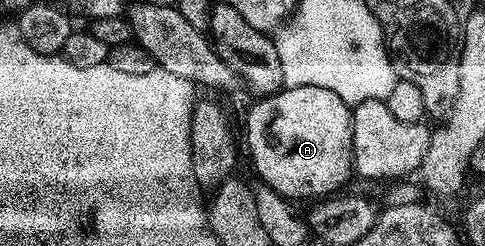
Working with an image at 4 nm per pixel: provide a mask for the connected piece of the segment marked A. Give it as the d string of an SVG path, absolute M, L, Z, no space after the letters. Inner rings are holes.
M290 86L282 88L275 94L267 94L256 99L258 102L249 110L249 115L245 118L245 142L243 138L243 146L249 149L249 158L253 161L253 170L261 177L260 181L264 185L271 187L276 194L281 194L290 200L298 200L297 198L317 198L324 199L326 196L336 195L337 189L344 184L350 177L354 177L353 169L353 111L350 106L343 100L339 100L339 96L335 92L331 92L327 88L315 88L314 86Z

